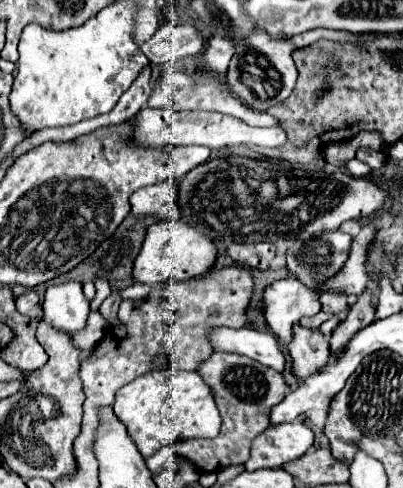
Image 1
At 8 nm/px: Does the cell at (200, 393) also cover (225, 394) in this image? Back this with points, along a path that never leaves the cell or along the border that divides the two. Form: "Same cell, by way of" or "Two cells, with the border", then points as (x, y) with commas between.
Two cells, with the border (198, 371), (204, 382), (212, 389), (221, 416), (219, 434), (212, 439)

